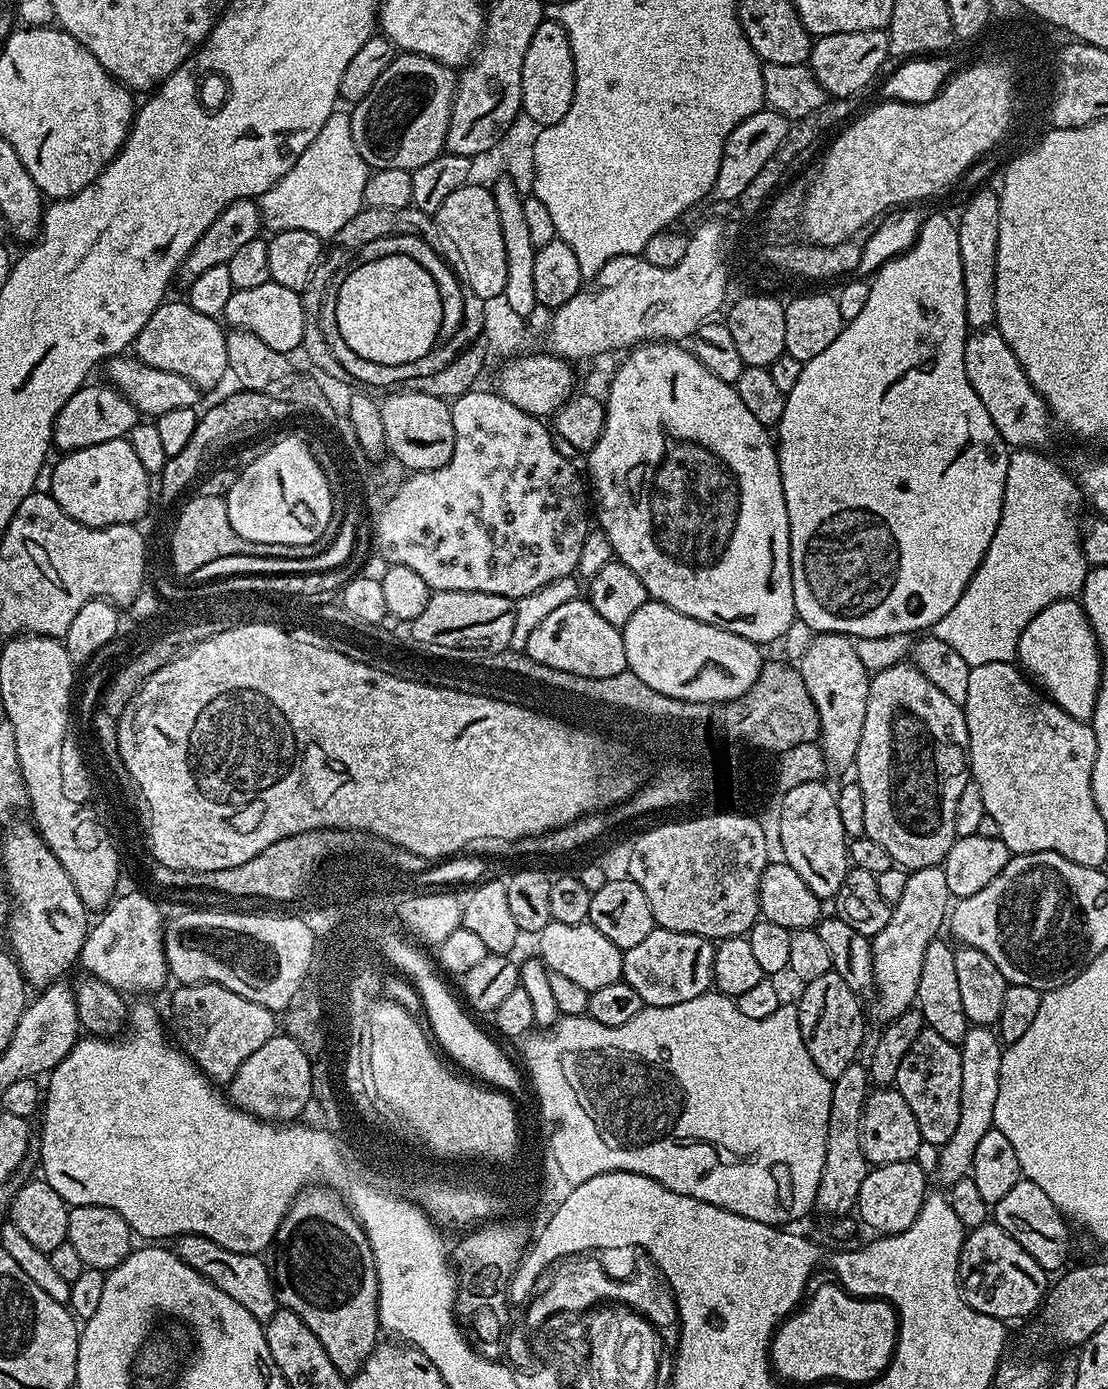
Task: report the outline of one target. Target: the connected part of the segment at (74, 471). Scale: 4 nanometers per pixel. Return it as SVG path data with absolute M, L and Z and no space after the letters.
M131 439L98 442L98 446L86 446L82 450L65 452L59 457L61 460L52 468L52 488L50 494L78 522L91 528L105 528L115 524L136 524L148 512L148 503L154 500L154 484L150 481L150 474L138 454L134 454Z

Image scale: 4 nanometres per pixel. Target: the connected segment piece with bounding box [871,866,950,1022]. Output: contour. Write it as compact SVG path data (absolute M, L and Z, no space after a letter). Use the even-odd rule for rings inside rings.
M943 867L917 868L908 872L906 891L894 905L890 922L872 941L872 982L876 1001L872 1012L887 1022L898 1018L913 1007L918 978L922 974L922 958L926 958L926 946L941 935L940 927L945 927L950 912L950 897L946 886L946 874Z

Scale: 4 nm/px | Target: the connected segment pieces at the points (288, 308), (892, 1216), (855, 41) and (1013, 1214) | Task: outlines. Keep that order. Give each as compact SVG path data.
M269 282L262 286L254 286L250 290L233 290L230 302L226 302L222 320L225 325L232 324L228 326L233 329L262 338L266 346L279 352L295 353L295 348L297 351L304 343L304 300L301 293L286 290L286 286Z
M919 1159L899 1160L869 1167L866 1178L862 1178L862 1186L856 1199L859 1223L865 1229L873 1228L873 1233L886 1236L893 1236L914 1226L914 1218L918 1218L924 1205L924 1197L930 1191L928 1176L929 1173Z
M862 30L861 32L843 32L842 34L830 34L829 36L819 37L813 43L810 67L829 97L856 96L876 75L881 75L881 68L889 55L887 31Z
M1021 1178L994 1205L994 1223L1002 1230L1006 1230L1006 1234L1010 1234L1010 1238L1014 1238L1014 1242L1018 1242L1018 1246L1022 1246L1026 1254L1036 1259L1044 1267L1045 1272L1059 1273L1069 1263L1068 1251L1072 1248L1072 1236L1068 1233L1069 1221L1034 1182Z

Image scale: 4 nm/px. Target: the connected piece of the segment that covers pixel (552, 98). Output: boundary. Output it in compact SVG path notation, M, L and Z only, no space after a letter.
M546 18L534 30L530 46L522 58L522 102L523 115L529 116L536 126L556 124L566 118L574 98L574 58L566 38L566 30L554 18Z

